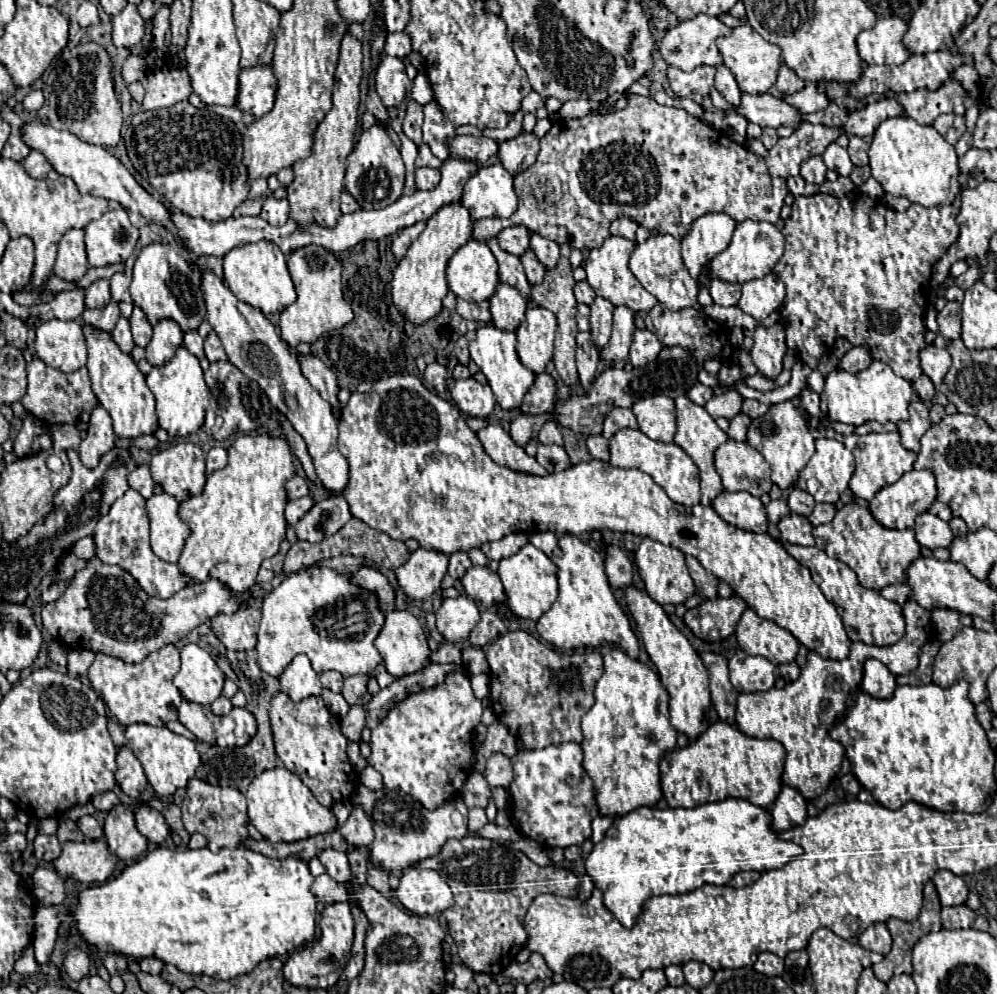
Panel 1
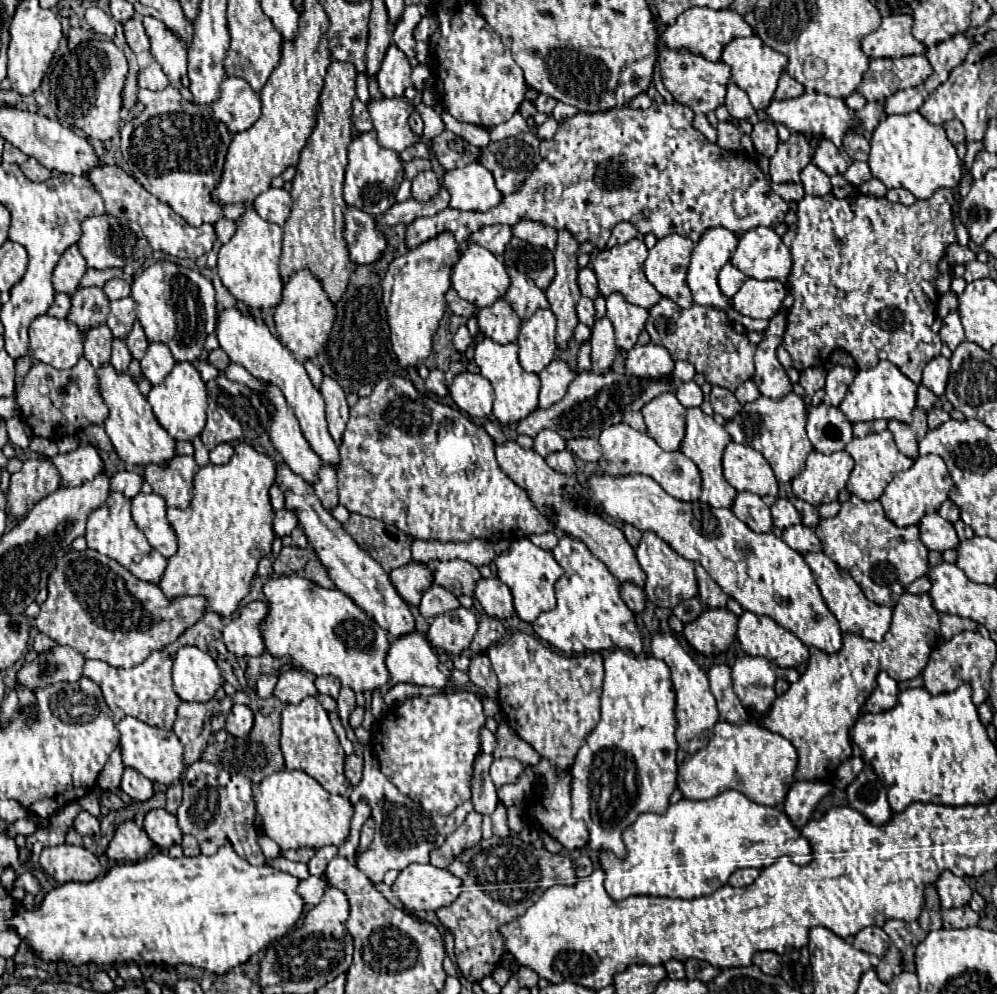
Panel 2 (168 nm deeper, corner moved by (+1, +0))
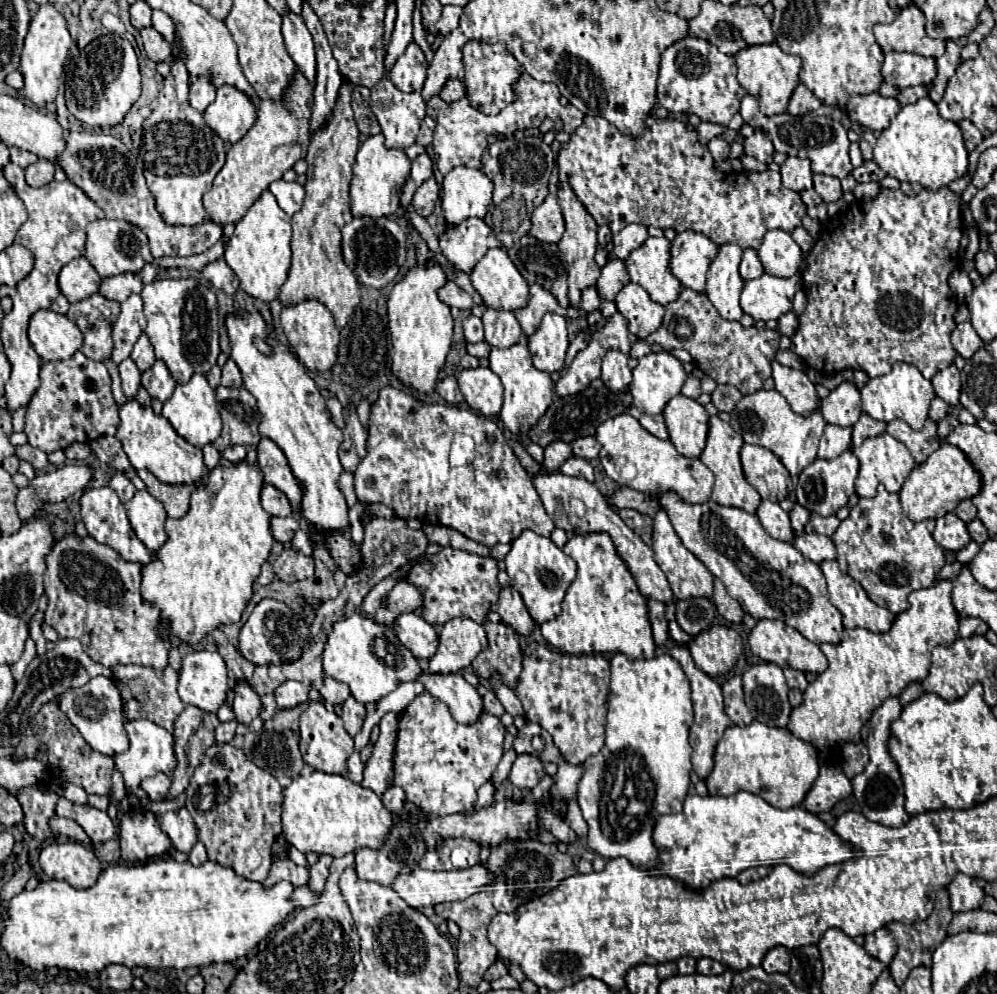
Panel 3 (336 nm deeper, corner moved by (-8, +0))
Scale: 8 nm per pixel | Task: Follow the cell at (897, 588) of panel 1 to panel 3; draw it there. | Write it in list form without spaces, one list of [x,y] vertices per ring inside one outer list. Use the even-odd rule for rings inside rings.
[[[959,562],[945,564],[945,566],[941,568],[941,572],[939,572],[939,580],[943,580],[943,578],[951,578],[951,580],[953,580],[953,578],[957,578],[963,566],[965,566],[965,564],[959,564]]]

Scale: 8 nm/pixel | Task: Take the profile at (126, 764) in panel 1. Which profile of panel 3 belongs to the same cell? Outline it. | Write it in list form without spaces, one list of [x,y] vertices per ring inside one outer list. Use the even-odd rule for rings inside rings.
[[[163,772],[141,782],[141,788],[147,792],[151,800],[163,800],[169,794],[169,786],[171,786],[171,778]]]

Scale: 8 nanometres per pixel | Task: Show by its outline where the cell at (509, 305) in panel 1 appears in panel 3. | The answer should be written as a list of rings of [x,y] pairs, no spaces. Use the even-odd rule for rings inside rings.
[[[489,308],[483,314],[483,326],[485,326],[485,342],[495,348],[509,348],[517,344],[523,336],[519,322],[515,320],[515,314],[507,310]]]

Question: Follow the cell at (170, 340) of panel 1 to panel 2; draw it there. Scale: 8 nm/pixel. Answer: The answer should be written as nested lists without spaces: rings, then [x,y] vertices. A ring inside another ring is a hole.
[[[150,342],[146,356],[140,360],[142,374],[150,380],[150,384],[160,384],[168,374],[170,368],[176,364],[172,352],[162,342]]]

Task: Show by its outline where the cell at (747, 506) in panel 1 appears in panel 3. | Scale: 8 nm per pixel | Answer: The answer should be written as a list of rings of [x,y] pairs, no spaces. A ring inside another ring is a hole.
[[[763,500],[757,510],[757,516],[769,536],[773,536],[775,540],[783,540],[783,542],[793,544],[795,534],[793,534],[791,522],[789,522],[789,514],[783,512],[779,504]]]

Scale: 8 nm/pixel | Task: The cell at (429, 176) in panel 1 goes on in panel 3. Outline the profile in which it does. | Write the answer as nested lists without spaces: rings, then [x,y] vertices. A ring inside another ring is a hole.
[[[429,178],[417,188],[417,192],[413,194],[411,204],[413,204],[413,208],[419,216],[429,218],[433,214],[433,206],[435,206],[437,198],[439,198],[439,186],[437,186],[435,178]]]

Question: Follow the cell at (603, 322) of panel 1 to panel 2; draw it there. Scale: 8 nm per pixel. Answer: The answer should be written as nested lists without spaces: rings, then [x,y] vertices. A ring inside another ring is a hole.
[[[606,316],[594,322],[590,348],[592,348],[592,354],[590,354],[592,356],[592,370],[606,372],[612,366],[614,356],[618,352],[618,348],[614,344],[614,328]]]

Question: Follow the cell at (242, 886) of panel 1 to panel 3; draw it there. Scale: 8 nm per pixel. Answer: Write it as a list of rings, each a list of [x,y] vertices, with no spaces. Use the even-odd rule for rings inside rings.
[[[173,858],[151,860],[147,864],[111,864],[105,870],[101,870],[97,884],[87,890],[75,890],[67,882],[61,882],[61,880],[45,880],[45,882],[39,882],[35,890],[23,890],[21,894],[13,896],[7,904],[7,918],[3,920],[5,930],[1,934],[1,948],[15,962],[29,966],[31,970],[39,970],[39,972],[53,966],[63,968],[63,970],[75,970],[75,972],[101,972],[109,964],[125,964],[129,968],[147,966],[147,968],[179,968],[181,970],[181,968],[201,968],[213,962],[233,962],[237,958],[247,956],[251,948],[255,948],[261,940],[265,940],[289,916],[289,912],[295,910],[293,902],[289,900],[291,892],[293,892],[293,884],[287,880],[275,884],[273,888],[263,888],[261,882],[251,882],[247,878],[241,878],[231,868],[223,868],[221,864],[215,864],[211,860],[207,860],[201,866],[193,866],[191,862],[179,864]]]

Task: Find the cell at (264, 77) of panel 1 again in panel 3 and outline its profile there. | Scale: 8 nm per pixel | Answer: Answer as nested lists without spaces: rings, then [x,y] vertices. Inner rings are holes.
[[[225,84],[217,88],[217,98],[213,104],[207,106],[207,110],[203,112],[203,118],[205,118],[205,124],[221,140],[235,144],[255,124],[255,112],[257,112],[257,106],[251,104],[251,100],[243,96],[243,92]]]

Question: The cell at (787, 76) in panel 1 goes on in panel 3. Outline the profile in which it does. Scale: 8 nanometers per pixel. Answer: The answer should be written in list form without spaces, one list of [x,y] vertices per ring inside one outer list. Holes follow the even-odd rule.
[[[799,84],[799,86],[795,88],[791,100],[789,100],[789,114],[813,112],[813,110],[817,110],[819,106],[821,106],[821,102],[813,96],[813,92],[811,92],[807,86]]]

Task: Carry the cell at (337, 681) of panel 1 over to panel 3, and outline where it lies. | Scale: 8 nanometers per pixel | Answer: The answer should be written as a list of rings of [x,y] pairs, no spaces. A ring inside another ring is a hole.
[[[325,678],[325,684],[323,684],[323,688],[319,692],[325,698],[325,702],[329,702],[329,704],[343,704],[351,694],[347,684],[337,682],[333,678]]]

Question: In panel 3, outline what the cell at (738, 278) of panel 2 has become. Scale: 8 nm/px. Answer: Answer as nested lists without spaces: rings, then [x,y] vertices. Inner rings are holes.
[[[747,248],[747,250],[743,252],[743,260],[741,260],[739,272],[741,272],[741,278],[743,278],[743,280],[759,278],[759,276],[765,272],[763,266],[761,266],[761,260],[759,260],[759,256],[757,256],[757,250]]]

